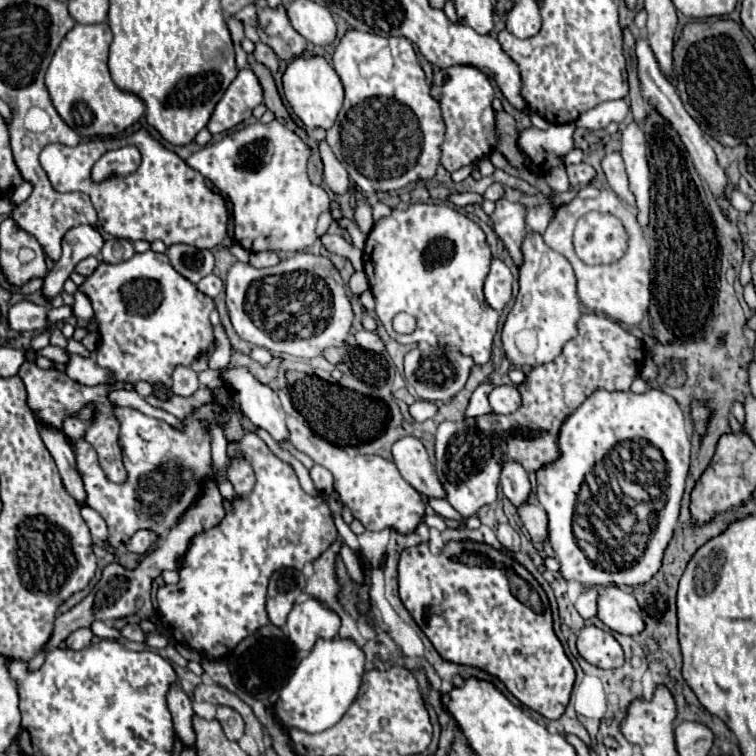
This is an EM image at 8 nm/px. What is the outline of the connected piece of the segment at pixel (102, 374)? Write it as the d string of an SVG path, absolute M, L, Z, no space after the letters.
M69 354L69 360L65 364L65 374L71 380L77 380L79 384L87 384L87 386L97 386L97 384L105 384L105 382L113 382L113 378L109 376L109 372L105 372L103 368L97 368L95 360L89 356L79 356L79 354Z

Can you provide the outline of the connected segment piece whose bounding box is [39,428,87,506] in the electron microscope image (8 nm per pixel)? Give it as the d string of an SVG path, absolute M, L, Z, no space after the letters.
M39 428L39 432L41 432L41 438L43 438L45 446L49 448L49 452L51 452L51 456L53 456L59 472L61 472L65 490L77 500L79 506L85 506L87 494L85 494L83 480L81 480L79 470L77 470L73 448L65 442L65 438L63 438L61 432L49 432L49 428Z

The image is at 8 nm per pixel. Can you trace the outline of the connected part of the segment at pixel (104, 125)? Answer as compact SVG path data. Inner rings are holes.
M107 22L75 24L63 38L45 76L45 84L55 110L81 138L119 136L145 112L145 104L139 96L117 88L111 80L107 66L109 44L111 28Z

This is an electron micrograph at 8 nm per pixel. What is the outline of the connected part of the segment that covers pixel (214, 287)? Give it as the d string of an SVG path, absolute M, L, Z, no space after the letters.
M209 274L209 276L205 276L205 280L201 280L201 282L197 284L197 288L199 288L203 294L215 298L215 296L223 290L223 282L221 282L221 278L217 278L215 274Z

